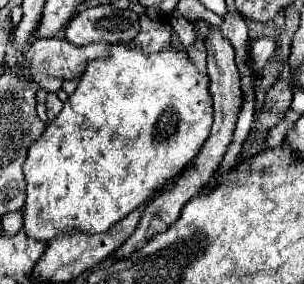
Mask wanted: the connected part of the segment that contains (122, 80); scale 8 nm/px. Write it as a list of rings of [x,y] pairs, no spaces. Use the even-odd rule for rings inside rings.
[[[120,42],[120,44],[114,44],[114,46],[108,48],[106,58],[98,58],[98,60],[88,62],[86,72],[82,74],[76,92],[66,100],[66,104],[64,104],[62,112],[56,116],[56,120],[52,120],[46,126],[44,134],[28,150],[28,158],[26,158],[26,164],[24,164],[24,176],[26,176],[26,182],[28,182],[28,188],[26,188],[28,198],[26,198],[26,204],[24,204],[24,230],[26,230],[26,234],[40,240],[40,242],[50,242],[56,236],[74,234],[74,232],[98,234],[98,232],[104,232],[110,226],[114,226],[118,220],[128,216],[140,204],[144,204],[146,198],[154,190],[158,190],[168,180],[178,176],[194,160],[194,156],[200,152],[202,144],[206,142],[206,138],[210,134],[210,128],[212,128],[212,122],[214,122],[212,94],[210,94],[208,86],[210,86],[208,74],[200,72],[198,68],[192,68],[192,58],[182,48],[174,48],[174,46],[168,46],[168,50],[160,50],[156,54],[144,54],[144,50],[140,50],[136,46],[130,46],[128,42]]]

